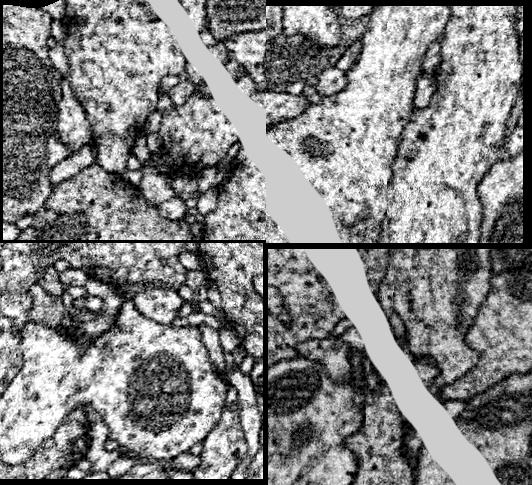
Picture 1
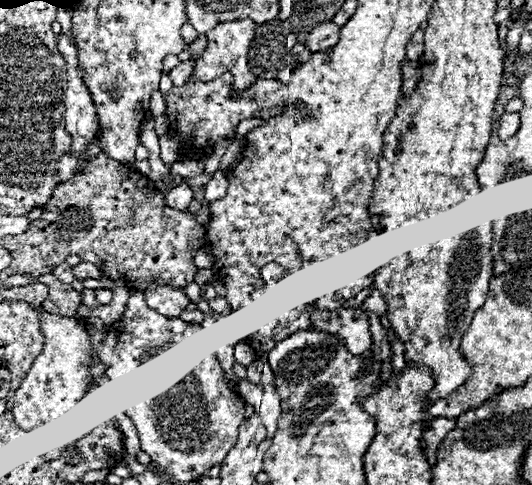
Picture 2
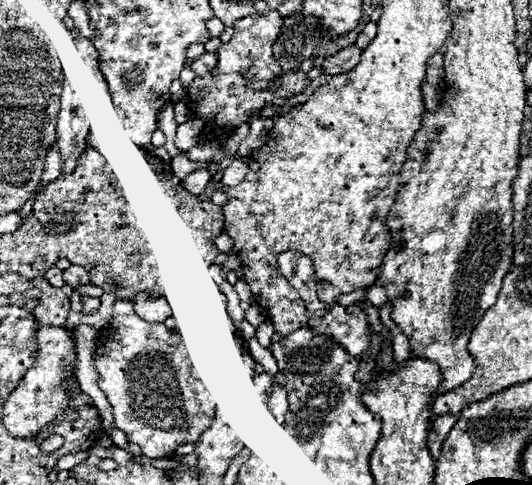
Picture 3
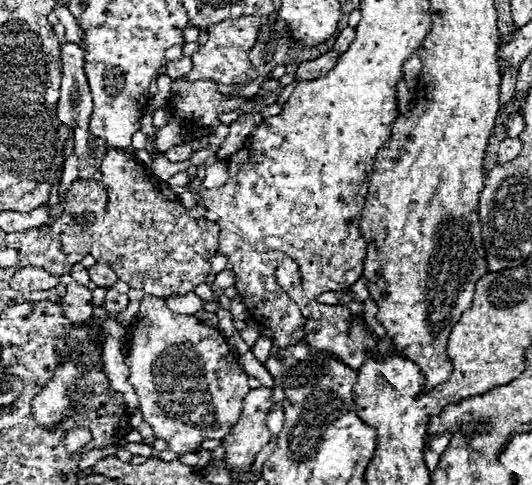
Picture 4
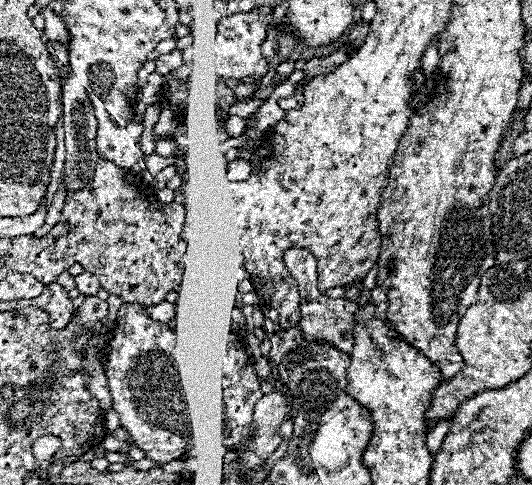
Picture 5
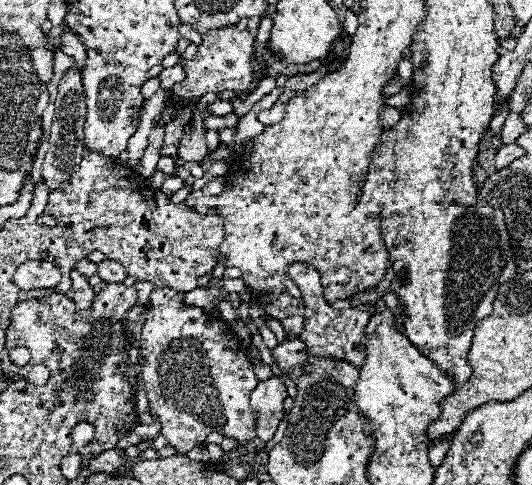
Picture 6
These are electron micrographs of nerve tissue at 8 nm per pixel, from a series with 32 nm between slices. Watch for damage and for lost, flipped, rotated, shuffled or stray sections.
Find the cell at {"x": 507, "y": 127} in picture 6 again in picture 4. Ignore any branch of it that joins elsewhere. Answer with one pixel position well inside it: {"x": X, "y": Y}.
{"x": 515, "y": 128}

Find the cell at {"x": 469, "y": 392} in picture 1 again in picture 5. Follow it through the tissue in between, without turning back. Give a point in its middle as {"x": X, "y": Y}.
{"x": 517, "y": 303}

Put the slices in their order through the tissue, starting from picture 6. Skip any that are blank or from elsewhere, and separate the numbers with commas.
6, 5, 4, 3, 2, 1

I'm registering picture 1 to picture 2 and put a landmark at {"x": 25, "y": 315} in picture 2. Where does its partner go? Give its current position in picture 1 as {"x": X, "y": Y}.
{"x": 10, "y": 331}

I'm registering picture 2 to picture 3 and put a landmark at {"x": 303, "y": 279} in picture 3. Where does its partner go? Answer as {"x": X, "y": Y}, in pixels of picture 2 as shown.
{"x": 290, "y": 259}

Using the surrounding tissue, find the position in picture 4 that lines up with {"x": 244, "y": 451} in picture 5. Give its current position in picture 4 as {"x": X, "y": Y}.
{"x": 236, "y": 445}

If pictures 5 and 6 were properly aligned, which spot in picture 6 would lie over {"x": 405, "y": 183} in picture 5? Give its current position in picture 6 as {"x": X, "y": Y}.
{"x": 380, "y": 197}

